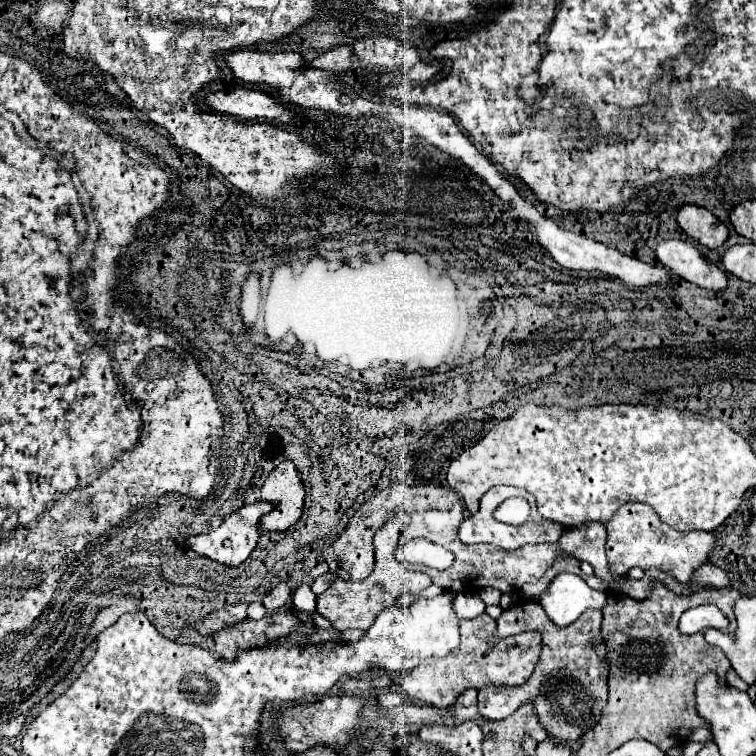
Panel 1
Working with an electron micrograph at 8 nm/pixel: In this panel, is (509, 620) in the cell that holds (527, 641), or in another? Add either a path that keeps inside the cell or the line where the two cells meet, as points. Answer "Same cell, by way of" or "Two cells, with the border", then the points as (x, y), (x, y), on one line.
Two cells, with the border (492, 643), (498, 642), (499, 640), (505, 639), (509, 636), (516, 636), (526, 631), (539, 631), (542, 636), (542, 644)

